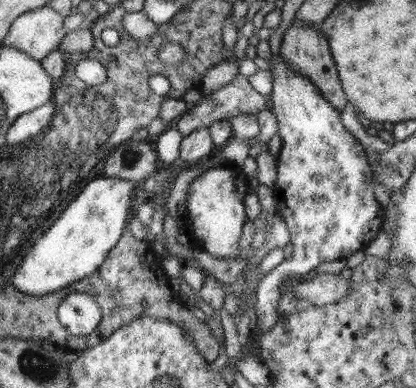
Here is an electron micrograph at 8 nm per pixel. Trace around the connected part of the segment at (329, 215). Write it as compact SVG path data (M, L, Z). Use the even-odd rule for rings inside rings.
M280 54L272 55L270 60L270 72L274 82L269 108L275 114L279 128L277 134L283 144L276 155L278 173L273 191L277 202L277 215L286 222L293 247L290 257L261 278L257 285L256 328L265 331L269 331L276 324L280 315L276 308L284 289L281 284L286 278L290 278L291 274L304 278L322 262L347 258L358 250L363 250L376 238L383 226L382 208L374 198L371 168L363 144L345 128L339 110L322 96L319 88L309 83L306 78L292 74L282 57Z

